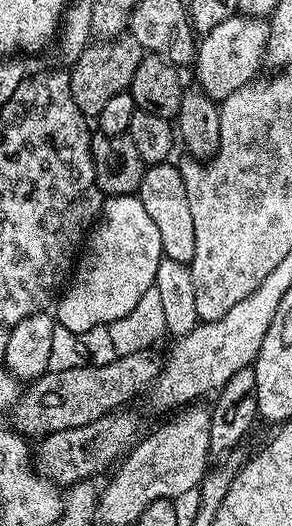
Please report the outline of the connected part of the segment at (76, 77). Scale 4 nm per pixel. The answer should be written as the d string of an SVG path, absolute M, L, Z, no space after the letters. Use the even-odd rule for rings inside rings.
M116 36L111 40L93 41L86 49L76 57L68 70L70 80L70 92L74 96L74 104L83 112L84 117L95 119L102 107L118 92L128 90L134 80L134 72L138 70L138 64L145 56L145 50L138 40L131 36Z

